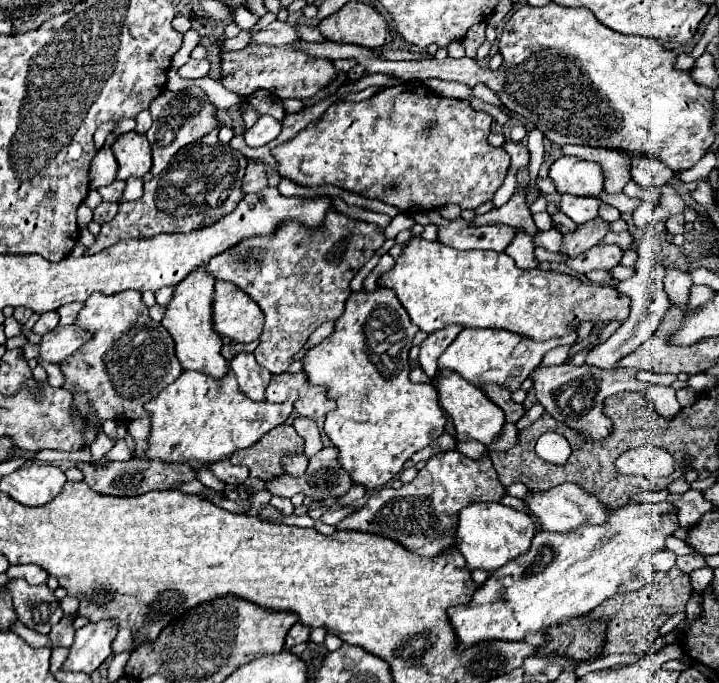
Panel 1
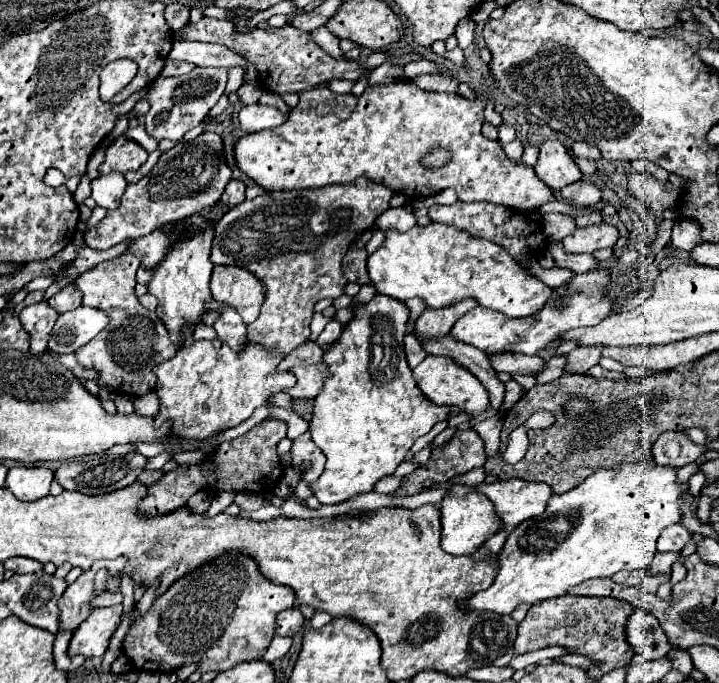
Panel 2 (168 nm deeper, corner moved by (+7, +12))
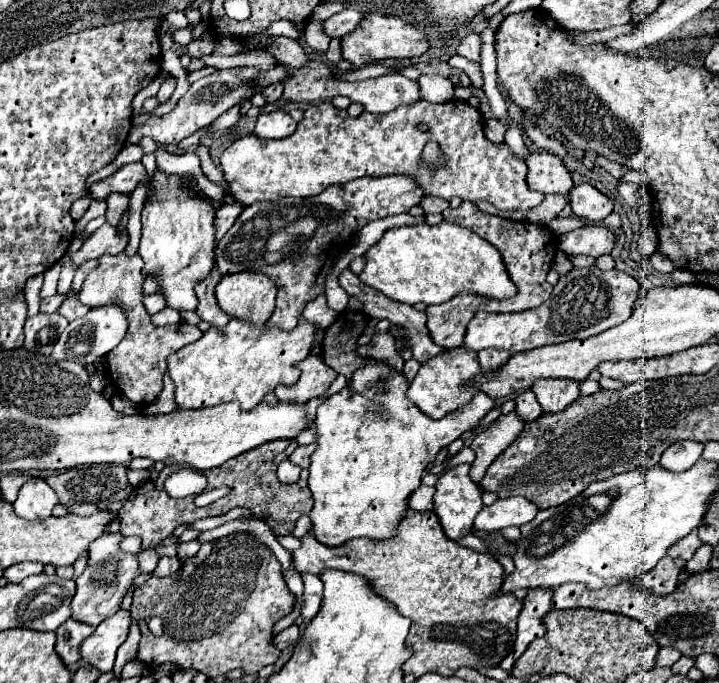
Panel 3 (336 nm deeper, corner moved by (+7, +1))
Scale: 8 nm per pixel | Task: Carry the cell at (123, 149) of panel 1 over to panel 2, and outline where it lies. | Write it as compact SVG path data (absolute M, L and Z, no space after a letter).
M119 136L113 146L109 146L105 162L99 166L99 174L109 174L109 172L129 172L129 170L139 170L147 160L147 152L133 140Z

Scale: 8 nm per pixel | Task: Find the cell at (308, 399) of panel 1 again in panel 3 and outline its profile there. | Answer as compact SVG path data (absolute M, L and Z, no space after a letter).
M309 355L307 359L297 363L297 369L301 369L301 377L295 385L279 385L275 389L275 395L279 401L293 401L293 403L307 403L309 399L321 397L327 393L329 385L337 377L337 373L323 363L321 357Z

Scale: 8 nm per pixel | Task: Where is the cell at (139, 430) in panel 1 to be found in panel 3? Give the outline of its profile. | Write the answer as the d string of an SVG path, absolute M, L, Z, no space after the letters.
M165 375L165 379L163 379L163 381L165 381L165 387L163 387L161 395L159 395L153 403L149 403L147 407L143 407L143 409L141 409L145 415L169 413L169 409L175 409L175 403L173 403L173 391L175 391L173 381L171 381L171 377L169 377L169 375Z

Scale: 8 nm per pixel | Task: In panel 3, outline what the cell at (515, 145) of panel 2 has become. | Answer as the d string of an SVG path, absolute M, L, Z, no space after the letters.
M487 119L485 121L485 135L489 137L489 141L493 143L503 143L503 135L505 135L505 129L503 125L497 121L497 119Z

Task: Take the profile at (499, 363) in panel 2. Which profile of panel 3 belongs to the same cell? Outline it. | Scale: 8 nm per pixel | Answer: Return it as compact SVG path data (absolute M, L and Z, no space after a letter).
M483 349L477 353L477 361L485 373L499 371L509 361L509 357L511 357L511 353L501 351L501 349Z

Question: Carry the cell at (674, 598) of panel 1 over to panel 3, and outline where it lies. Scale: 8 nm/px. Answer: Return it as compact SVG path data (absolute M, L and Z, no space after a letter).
M663 557L653 571L649 571L647 575L641 575L639 579L635 579L633 585L635 585L635 589L653 591L653 595L669 595L677 589L677 583L679 583L677 577L683 569L685 569L683 559Z

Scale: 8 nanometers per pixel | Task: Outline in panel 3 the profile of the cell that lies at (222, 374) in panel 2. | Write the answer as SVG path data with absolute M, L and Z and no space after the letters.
M303 317L291 333L277 327L257 327L239 319L231 319L223 331L209 329L199 341L185 345L167 359L167 373L175 383L175 407L199 409L239 401L243 411L251 411L275 387L297 381L293 369L297 361L311 353L313 333L315 325Z

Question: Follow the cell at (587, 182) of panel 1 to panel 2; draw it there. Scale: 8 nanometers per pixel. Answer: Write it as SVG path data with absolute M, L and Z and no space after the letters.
M547 140L539 148L535 174L541 182L545 182L555 192L565 188L567 184L581 180L583 176L559 140Z

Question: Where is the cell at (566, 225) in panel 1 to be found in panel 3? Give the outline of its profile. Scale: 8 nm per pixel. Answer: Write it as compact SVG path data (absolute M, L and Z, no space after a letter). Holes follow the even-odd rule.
M419 99L383 115L363 111L359 117L351 117L347 111L341 111L331 103L319 103L305 111L305 117L299 121L295 133L285 139L265 141L255 135L237 139L221 153L221 169L231 187L231 193L243 205L253 205L257 201L279 201L283 197L313 197L331 185L343 185L359 177L383 177L397 173L417 181L425 195L441 197L447 201L451 197L461 197L463 201L471 201L475 205L479 201L487 201L497 211L529 211L537 207L543 201L543 195L527 187L527 165L517 159L505 143L491 143L483 133L483 123L483 115L467 101L459 99L451 99L441 105ZM421 125L425 125L427 131L421 131ZM429 141L437 141L447 157L447 163L441 169L419 167L421 151Z

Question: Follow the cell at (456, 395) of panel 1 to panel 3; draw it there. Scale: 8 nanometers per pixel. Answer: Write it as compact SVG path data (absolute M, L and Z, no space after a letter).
M465 347L459 349L451 349L445 351L443 355L437 355L433 359L429 359L427 363L421 365L417 377L411 381L407 397L429 417L433 419L441 419L443 415L467 405L475 393L479 391L475 385L471 385L471 379L481 375L481 367L477 363L477 355L467 351Z

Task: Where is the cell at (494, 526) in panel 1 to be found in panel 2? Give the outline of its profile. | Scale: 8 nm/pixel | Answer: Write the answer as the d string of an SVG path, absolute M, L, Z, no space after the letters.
M453 484L445 494L441 502L441 524L441 548L449 554L473 554L479 546L485 544L485 540L489 540L499 528L503 528L503 522L491 508L491 500L487 500L483 492L465 484Z

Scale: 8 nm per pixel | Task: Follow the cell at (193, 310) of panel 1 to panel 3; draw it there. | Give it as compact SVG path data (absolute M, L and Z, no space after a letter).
M155 171L151 189L153 195L147 199L141 213L143 235L139 255L145 261L145 275L157 277L157 291L163 295L167 307L177 311L195 311L199 303L195 285L215 267L215 209L207 201L195 199L195 195L185 191L181 175L167 177Z

